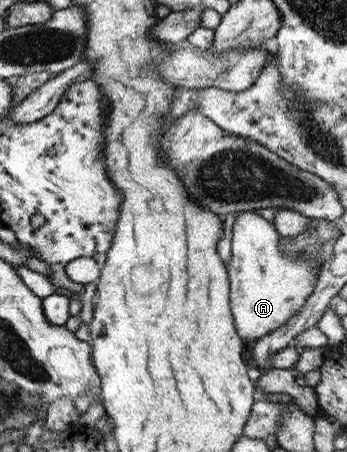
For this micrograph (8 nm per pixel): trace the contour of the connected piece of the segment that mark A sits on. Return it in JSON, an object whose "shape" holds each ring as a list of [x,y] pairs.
{"shape":[[[253,210],[238,212],[232,224],[231,233],[231,257],[228,264],[224,264],[229,279],[230,311],[236,333],[242,341],[255,340],[257,337],[269,334],[277,327],[283,326],[293,315],[296,315],[298,310],[302,309],[303,303],[315,286],[320,264],[304,260],[304,256],[300,256],[300,254],[290,256],[290,254],[282,252],[277,244],[280,236],[275,227]]]}

